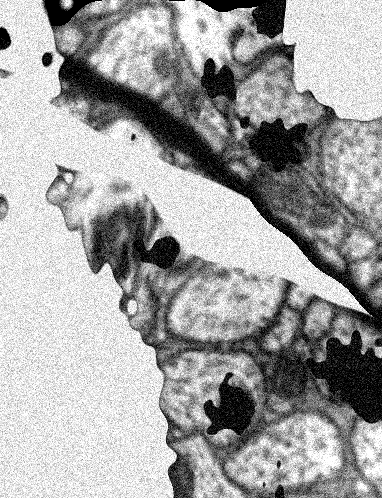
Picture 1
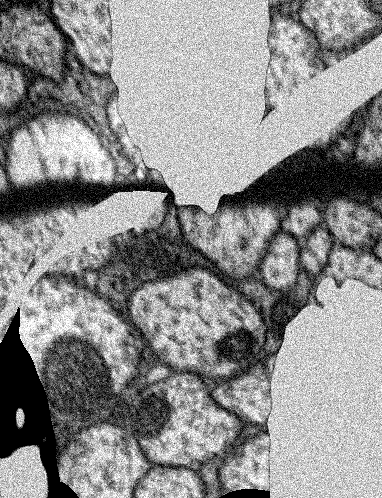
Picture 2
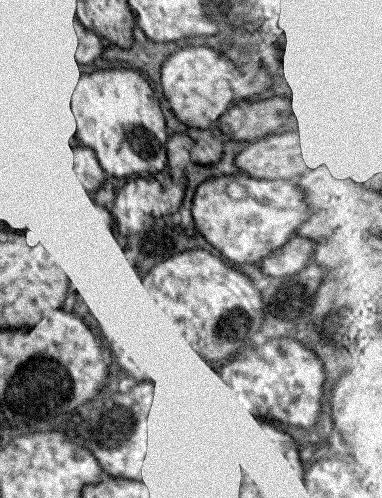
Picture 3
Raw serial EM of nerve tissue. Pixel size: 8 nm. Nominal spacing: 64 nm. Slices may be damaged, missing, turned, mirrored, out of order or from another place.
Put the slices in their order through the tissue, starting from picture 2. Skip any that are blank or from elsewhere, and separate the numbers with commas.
2, 3, 1

